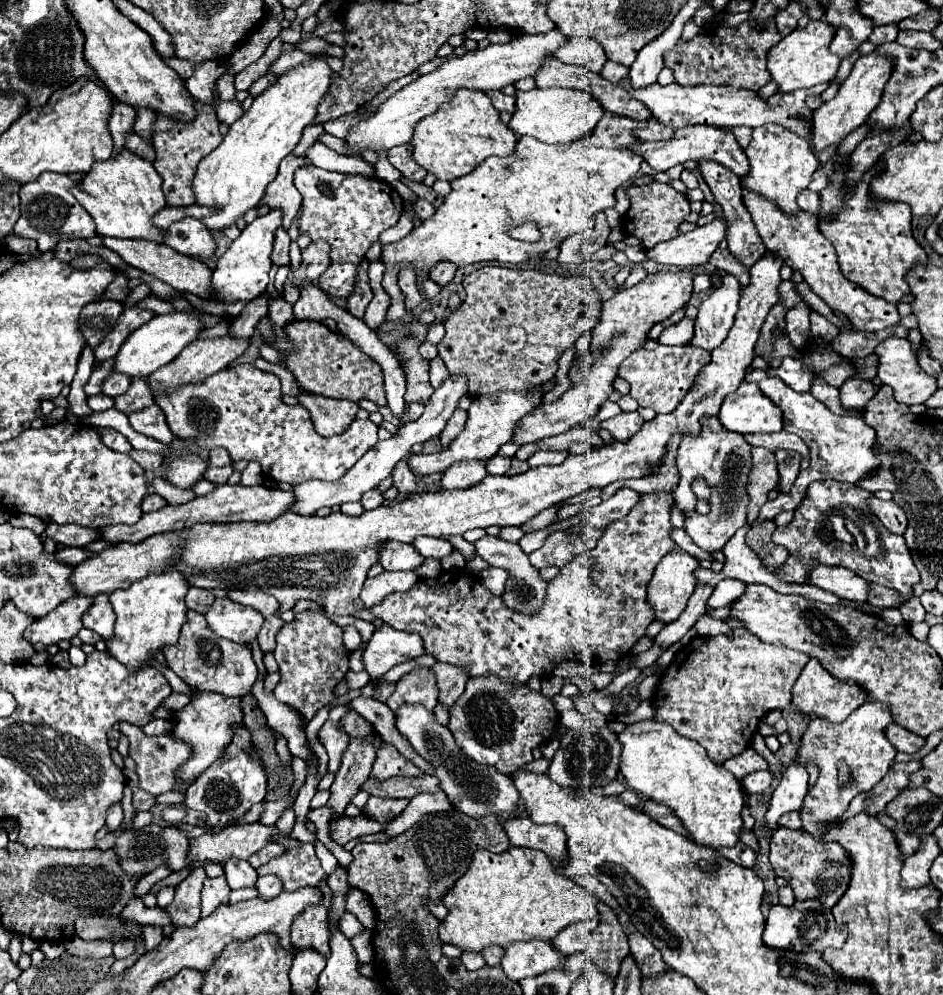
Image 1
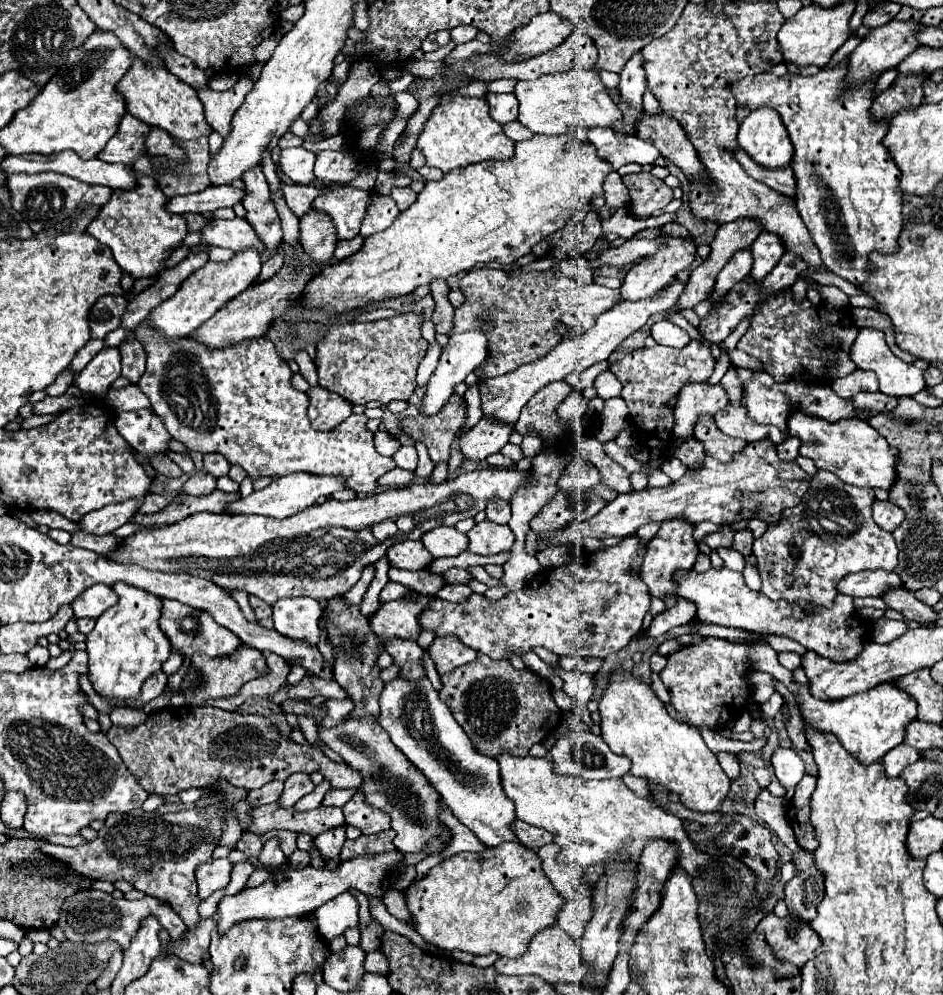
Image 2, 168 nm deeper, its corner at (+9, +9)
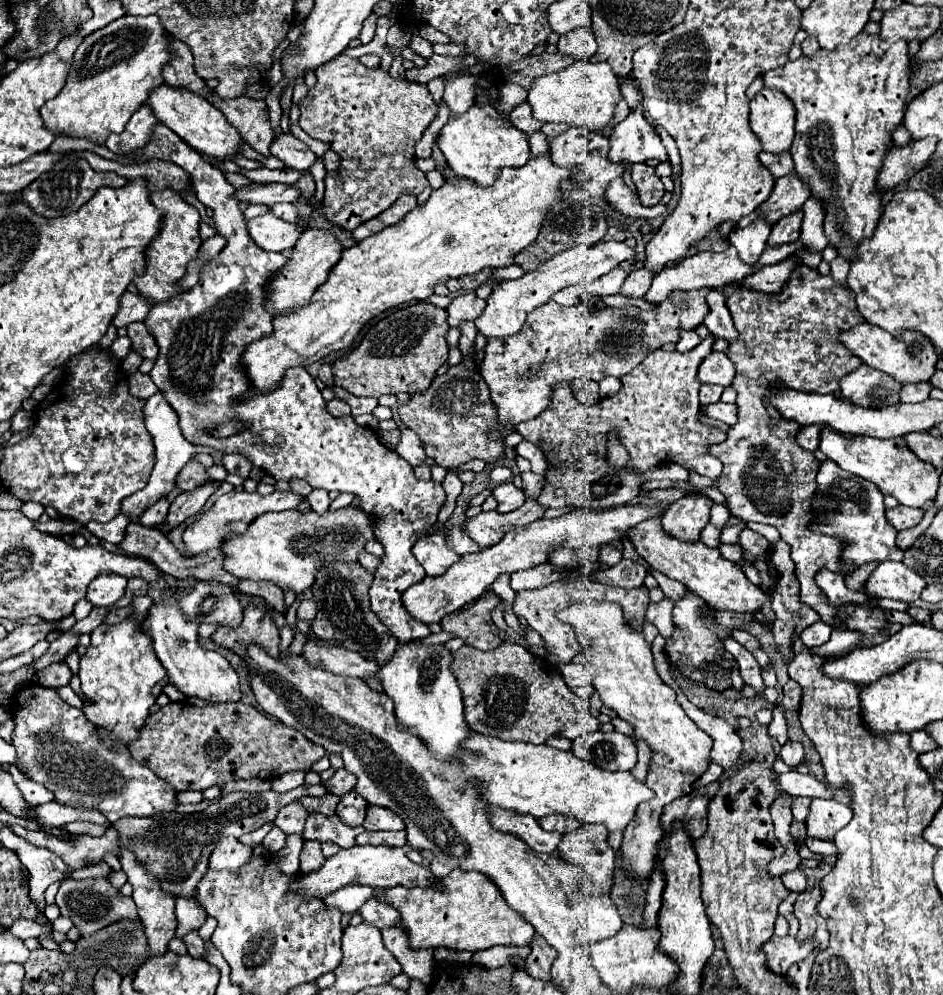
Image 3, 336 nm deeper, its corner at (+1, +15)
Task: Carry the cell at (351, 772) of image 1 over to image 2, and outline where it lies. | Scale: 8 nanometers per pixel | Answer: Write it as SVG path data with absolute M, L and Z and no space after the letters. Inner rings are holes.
M341 596L327 600L327 608L329 608L327 632L329 632L329 640L335 646L335 664L333 664L335 676L333 678L347 690L347 694L351 696L355 704L349 716L351 718L363 718L363 716L379 718L379 694L383 690L383 682L379 680L381 668L375 666L375 660L383 652L383 648L377 644L379 640L371 632L369 620L359 614L359 608L347 608Z

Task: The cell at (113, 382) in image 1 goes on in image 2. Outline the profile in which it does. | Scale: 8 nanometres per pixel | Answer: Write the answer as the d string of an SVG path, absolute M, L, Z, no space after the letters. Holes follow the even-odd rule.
M103 348L79 376L75 376L75 386L93 396L107 394L109 386L121 376L121 356L119 348Z

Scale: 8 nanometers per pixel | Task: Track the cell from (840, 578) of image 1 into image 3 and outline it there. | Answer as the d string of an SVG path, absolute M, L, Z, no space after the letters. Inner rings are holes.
M881 562L865 582L865 592L869 596L915 602L925 586L927 582L903 562Z

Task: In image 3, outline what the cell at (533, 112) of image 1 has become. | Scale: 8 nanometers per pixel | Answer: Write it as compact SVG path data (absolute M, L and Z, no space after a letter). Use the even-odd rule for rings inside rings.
M579 60L571 66L541 76L533 82L527 102L533 108L533 116L543 122L567 122L573 126L589 128L589 130L601 130L609 124L613 118L615 106L621 100L619 80L615 72L605 62L591 62L591 60Z

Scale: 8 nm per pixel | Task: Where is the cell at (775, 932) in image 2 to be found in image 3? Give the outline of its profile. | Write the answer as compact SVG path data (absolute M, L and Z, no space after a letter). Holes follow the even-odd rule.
M783 936L783 938L767 940L765 946L761 946L761 952L765 952L767 968L771 972L777 972L779 976L783 976L783 974L787 974L789 966L807 958L815 950L815 946L817 946L815 940L799 942L793 936Z

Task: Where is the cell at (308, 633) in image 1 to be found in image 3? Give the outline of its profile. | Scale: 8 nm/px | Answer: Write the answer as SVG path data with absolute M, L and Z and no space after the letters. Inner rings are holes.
M337 770L333 774L331 780L327 782L321 782L327 790L331 790L331 794L337 794L337 796L343 796L347 792L351 792L355 788L356 778L353 774L349 774L347 770Z

